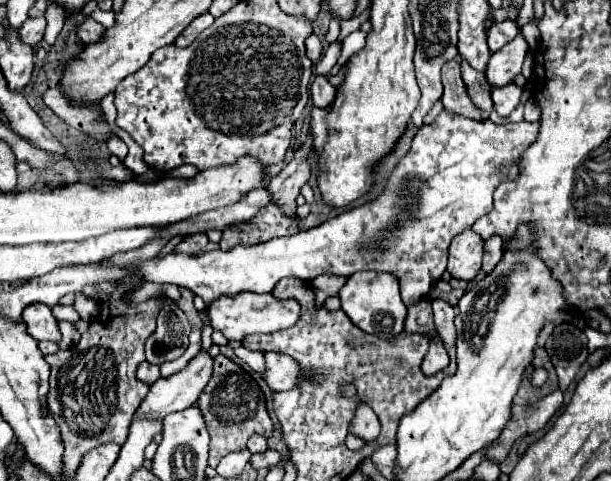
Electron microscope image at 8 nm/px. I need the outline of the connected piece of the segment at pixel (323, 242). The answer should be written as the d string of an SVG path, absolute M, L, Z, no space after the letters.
M442 112L432 124L422 126L414 136L414 146L410 152L394 166L384 192L372 200L362 204L360 208L350 208L320 226L298 232L294 236L272 238L254 246L236 246L228 252L212 250L200 256L188 254L168 254L164 258L152 258L132 268L132 272L142 272L144 280L158 284L176 284L192 290L202 296L206 308L200 312L202 320L202 348L210 348L214 328L206 320L208 306L220 296L232 296L244 290L250 292L272 292L274 286L286 278L316 278L320 274L340 274L350 276L358 270L374 270L374 272L390 272L400 280L400 294L406 306L412 306L428 296L430 288L442 278L446 270L446 256L450 240L464 228L472 226L480 216L492 210L492 194L498 184L504 180L516 180L520 172L520 158L524 150L536 140L540 132L540 122L510 122L510 124L494 124L490 120L472 120L452 116Z

